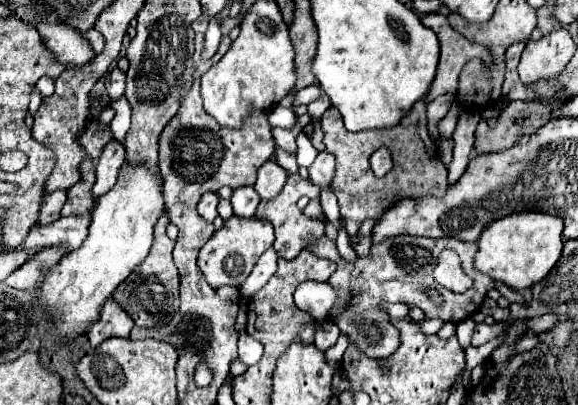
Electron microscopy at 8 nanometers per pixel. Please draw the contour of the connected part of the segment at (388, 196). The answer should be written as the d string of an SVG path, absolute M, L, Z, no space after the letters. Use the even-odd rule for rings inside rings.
M417 101L411 111L397 123L387 129L367 129L359 133L351 133L345 129L341 113L335 107L329 107L321 117L321 127L325 133L325 147L335 155L335 177L331 181L331 189L339 199L341 217L345 219L345 227L349 235L357 235L361 223L369 217L383 215L393 201L425 195L445 195L447 191L447 167L441 163L437 153L437 145L427 131L427 109L423 101ZM387 147L393 157L393 169L385 177L375 177L369 167L369 157L379 149Z

